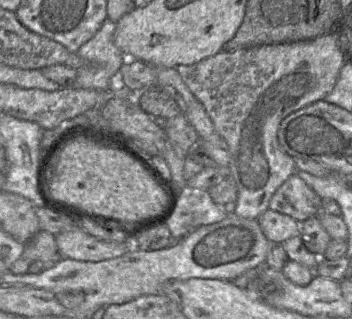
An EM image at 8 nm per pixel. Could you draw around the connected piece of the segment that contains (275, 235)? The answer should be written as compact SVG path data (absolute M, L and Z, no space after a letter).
M267 209L257 220L264 235L272 244L283 244L286 240L300 235L300 223L277 211Z

